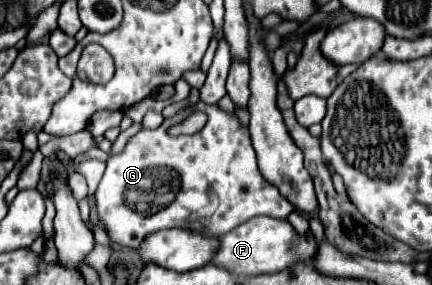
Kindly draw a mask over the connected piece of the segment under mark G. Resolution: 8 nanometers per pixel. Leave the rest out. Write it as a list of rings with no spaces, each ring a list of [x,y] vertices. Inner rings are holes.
[[[201,102],[169,120],[163,120],[157,130],[139,130],[131,136],[123,154],[107,160],[97,200],[99,218],[107,224],[109,238],[119,246],[135,250],[145,234],[157,230],[183,228],[197,230],[205,238],[221,238],[225,232],[237,228],[253,216],[265,214],[271,218],[287,218],[293,212],[293,206],[261,176],[249,132],[239,124],[237,116],[223,112],[219,106]],[[195,110],[207,114],[203,130],[191,136],[171,136],[169,128],[179,124],[179,116],[189,116]],[[247,184],[255,184],[253,194],[249,194]],[[207,192],[215,192],[221,204],[209,218],[193,220],[191,212],[209,204]]]

